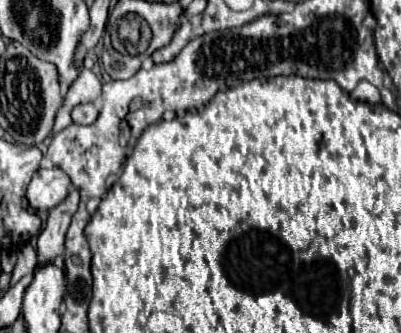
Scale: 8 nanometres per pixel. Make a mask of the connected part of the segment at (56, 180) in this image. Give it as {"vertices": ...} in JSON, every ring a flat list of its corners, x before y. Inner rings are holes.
{"vertices":[[58,167,38,169,32,177,32,181,28,183,26,199,36,211,38,209,50,211,52,207,56,207,58,203,62,203,66,199,70,185,72,183,70,183,68,175]]}

